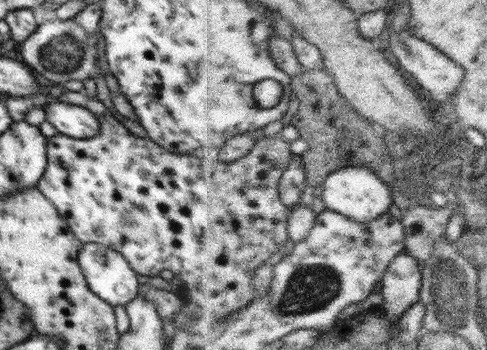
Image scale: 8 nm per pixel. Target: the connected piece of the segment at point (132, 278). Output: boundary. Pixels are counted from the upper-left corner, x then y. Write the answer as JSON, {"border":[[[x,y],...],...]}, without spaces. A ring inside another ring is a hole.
{"border":[[[96,242],[83,243],[78,253],[78,264],[86,278],[88,288],[102,300],[112,306],[124,305],[138,295],[137,272],[132,270],[130,263],[115,250]]]}

